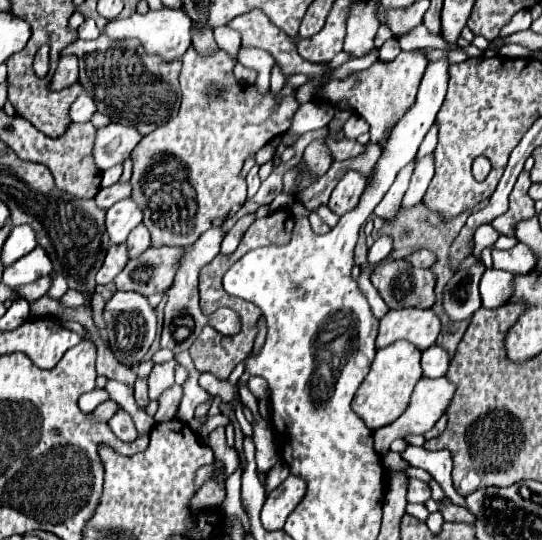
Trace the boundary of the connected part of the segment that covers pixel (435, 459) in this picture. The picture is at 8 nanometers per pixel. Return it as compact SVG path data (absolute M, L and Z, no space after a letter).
M413 447L413 457L403 457L411 467L425 469L445 491L453 504L467 508L465 498L460 496L451 481L451 457L445 457L443 451L427 451L423 447Z

